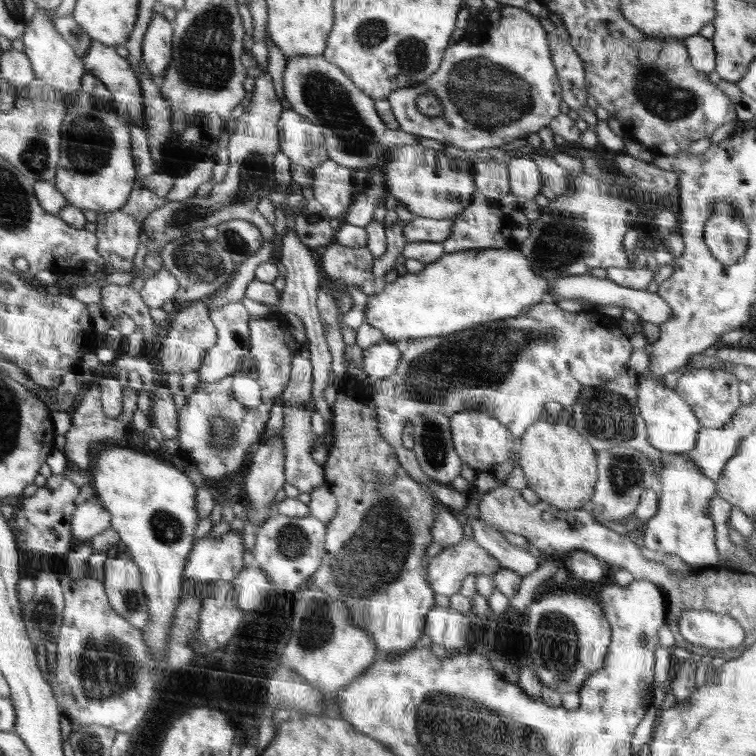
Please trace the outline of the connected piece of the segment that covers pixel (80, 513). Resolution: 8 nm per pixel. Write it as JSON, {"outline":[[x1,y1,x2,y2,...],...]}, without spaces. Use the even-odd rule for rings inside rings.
{"outline":[[92,497,75,508,71,526,73,528,73,537,79,545,84,540,91,539,110,527,111,516,108,511,102,508,100,500]]}

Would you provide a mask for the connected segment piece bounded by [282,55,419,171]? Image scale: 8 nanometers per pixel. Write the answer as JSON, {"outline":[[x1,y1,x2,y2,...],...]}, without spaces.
{"outline":[[296,55,285,64,282,77,285,99,290,102,291,109,307,118,322,132,329,159,338,165,354,170,371,171,377,169,393,146,412,145,419,142,419,136,404,131,391,131,380,120,375,109,375,100,364,94,343,72,339,66,328,62,323,55]]}

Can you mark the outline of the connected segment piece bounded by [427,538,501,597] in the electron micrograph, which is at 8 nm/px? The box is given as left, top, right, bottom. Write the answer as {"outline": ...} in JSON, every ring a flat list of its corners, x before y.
{"outline":[[462,539,454,546,443,549,440,554,430,557,427,581,435,594,450,596,459,592,468,574,493,576,500,563,474,539]]}

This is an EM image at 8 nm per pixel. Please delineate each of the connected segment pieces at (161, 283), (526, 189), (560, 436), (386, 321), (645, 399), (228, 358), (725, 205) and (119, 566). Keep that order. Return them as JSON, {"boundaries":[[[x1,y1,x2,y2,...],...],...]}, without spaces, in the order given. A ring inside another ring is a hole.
{"boundaries":[[[162,268,144,282,139,293,149,308,162,308,165,302,175,299,178,287,177,278,168,270]],[[530,154,512,158,507,167,510,193,517,198,520,209,526,200,534,200,535,196,540,193,542,176]],[[544,420,533,423,519,443,519,465,526,478,527,487,541,499,562,510,588,506,598,480,595,448,568,424,550,424]],[[512,245,506,249,474,249,465,250,462,252,448,253,439,258,436,262,427,264,424,270,416,273,409,273,402,271,398,278,390,283,381,283,374,295,369,297,369,301,365,306,365,321,370,325,374,326,384,334,384,339,389,341,403,344,408,340,426,338,426,337,445,337,457,331,470,329,476,325,482,325,484,322,498,320,499,318,514,318,518,316,526,306,532,306,533,304,542,303,545,300,545,296,549,292,549,280,546,277,534,272,531,267,530,260,528,260,524,254,522,254,518,248]],[[652,373,639,374,637,405,647,427,648,442,658,450,686,453,695,447,700,432,700,421,692,413,692,407,676,393,665,386,664,377,654,377]],[[241,301,226,303,224,306,209,310,209,319,217,330,217,341,206,352,202,365,198,369,199,382,210,384,230,379,234,373,242,370,241,364,250,352,249,320,252,318]],[[718,200,713,215,706,221,704,238,710,252,721,263,732,265,742,256,749,242,749,228,739,219,738,212,733,210,728,200]],[[127,552,105,560,103,585,110,606,132,626,143,630,149,623,149,608,140,567]]]}

